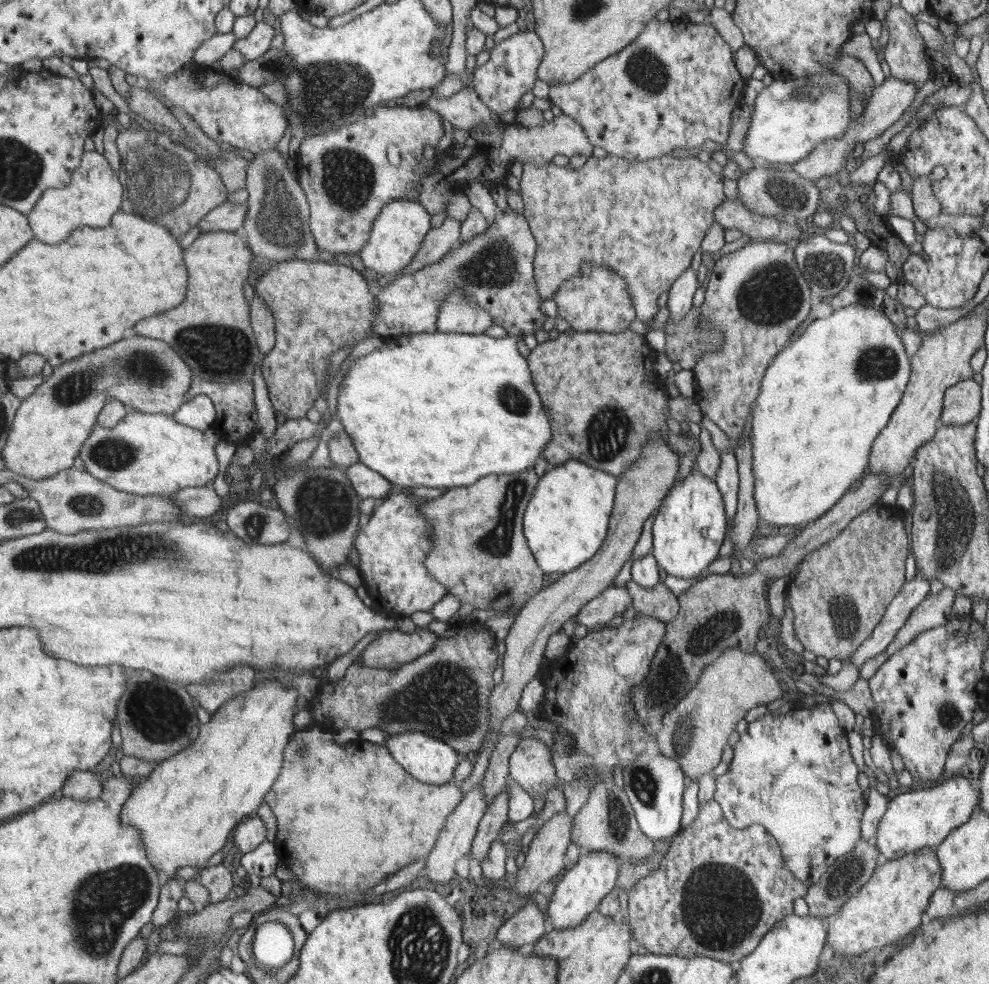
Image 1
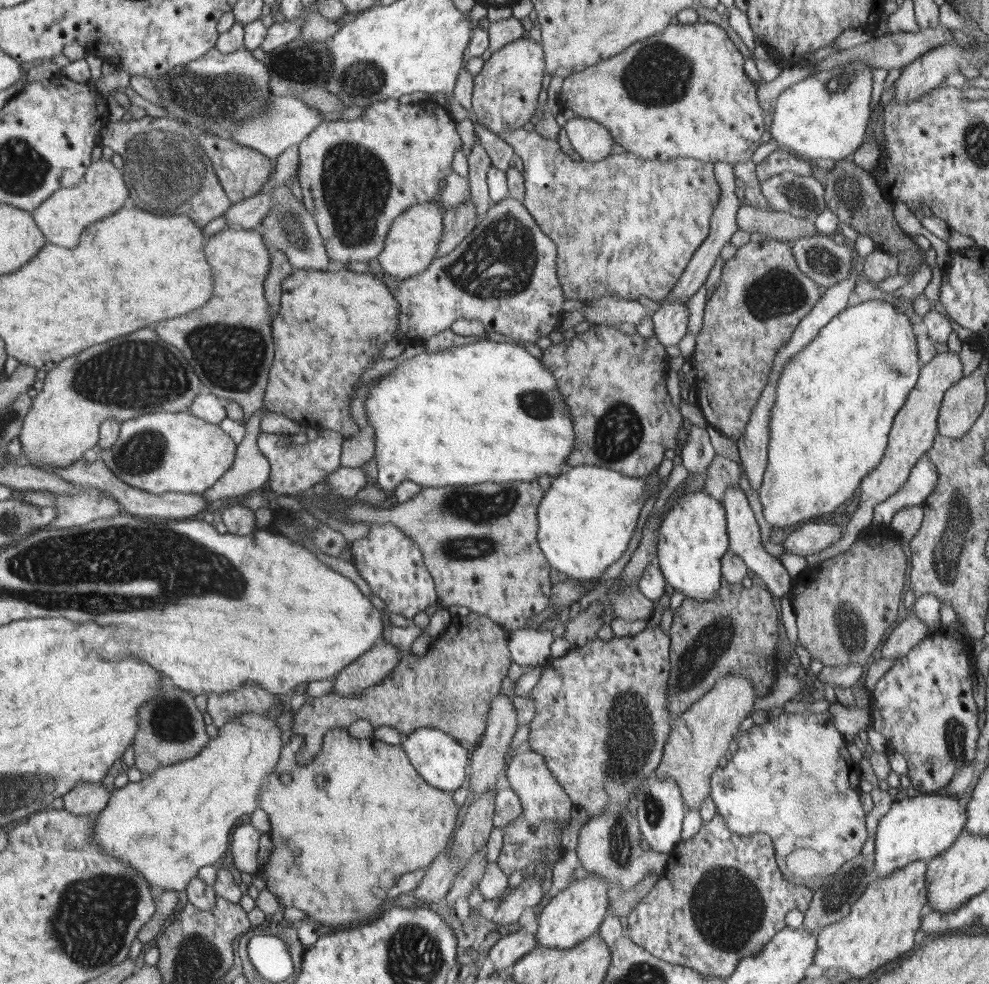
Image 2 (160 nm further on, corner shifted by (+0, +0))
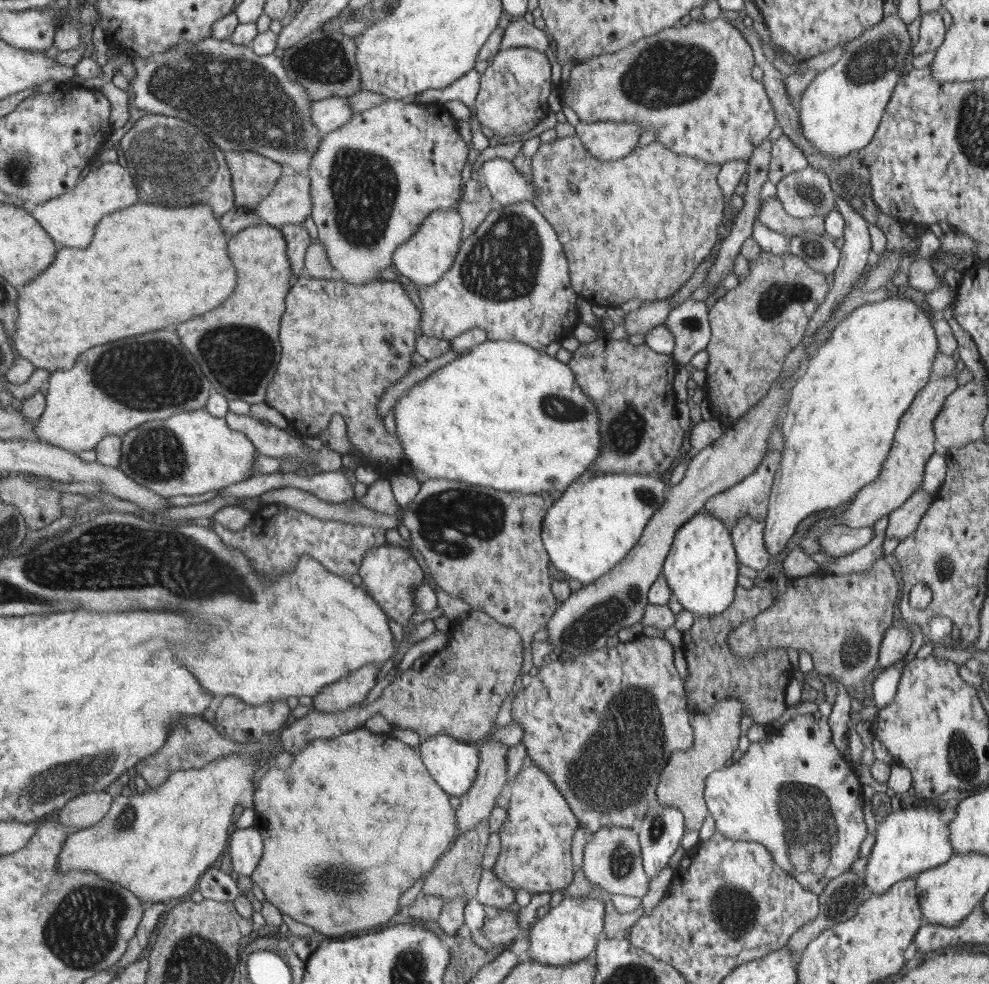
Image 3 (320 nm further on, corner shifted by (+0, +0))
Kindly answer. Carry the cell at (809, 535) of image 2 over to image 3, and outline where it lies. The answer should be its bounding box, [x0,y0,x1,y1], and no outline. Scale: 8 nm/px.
[816,524,874,557]

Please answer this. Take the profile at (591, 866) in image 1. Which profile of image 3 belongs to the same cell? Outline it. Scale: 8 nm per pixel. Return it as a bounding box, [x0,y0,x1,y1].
[529,896,605,966]

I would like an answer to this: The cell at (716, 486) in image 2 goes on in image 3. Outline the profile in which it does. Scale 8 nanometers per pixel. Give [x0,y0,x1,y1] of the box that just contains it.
[704,450,780,530]

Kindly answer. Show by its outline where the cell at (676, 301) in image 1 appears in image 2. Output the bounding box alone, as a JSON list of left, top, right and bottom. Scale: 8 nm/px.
[651,298,688,346]

